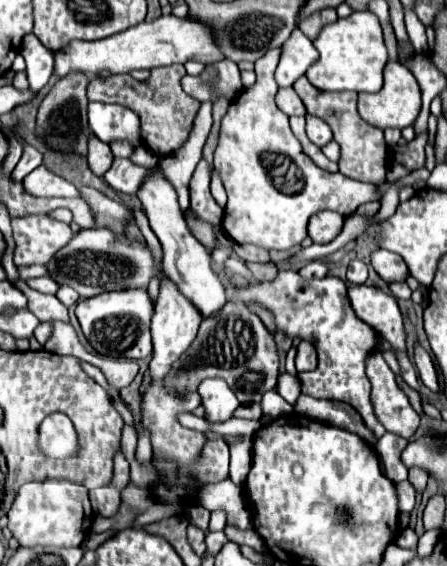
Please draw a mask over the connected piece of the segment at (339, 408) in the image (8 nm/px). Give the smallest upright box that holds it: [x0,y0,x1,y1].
[295,396,377,444]

